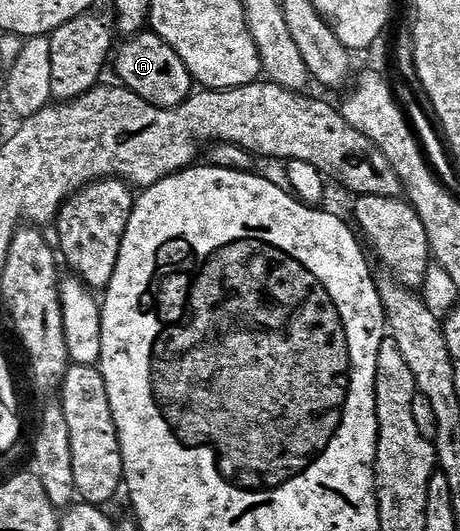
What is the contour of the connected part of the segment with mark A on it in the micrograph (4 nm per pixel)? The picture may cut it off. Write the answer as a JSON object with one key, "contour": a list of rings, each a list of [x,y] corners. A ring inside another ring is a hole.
{"contour":[[[140,31],[128,36],[127,41],[120,49],[113,53],[115,73],[118,84],[123,88],[133,91],[145,103],[162,109],[173,109],[187,100],[193,92],[193,78],[189,67],[177,55],[173,47],[169,47],[154,31]],[[192,85],[192,86],[191,86]]]}

